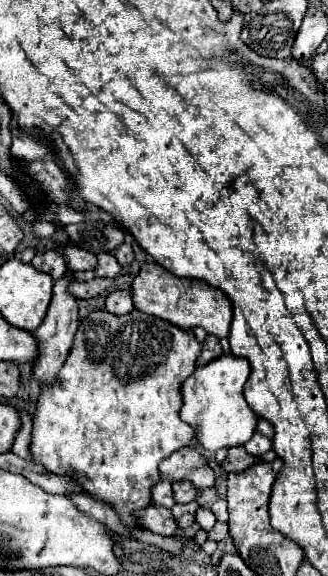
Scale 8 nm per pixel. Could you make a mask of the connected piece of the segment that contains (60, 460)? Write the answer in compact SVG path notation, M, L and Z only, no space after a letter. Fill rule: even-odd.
M99 309L99 311L91 311L81 323L79 323L79 329L77 329L77 335L75 335L75 341L73 341L73 349L59 373L59 379L55 385L51 387L43 387L41 389L41 395L39 395L39 403L37 403L37 409L35 409L35 415L33 415L33 441L31 441L31 453L35 457L35 461L39 461L41 465L45 465L49 471L55 471L57 475L75 475L75 479L79 479L79 485L83 487L83 491L87 495L91 495L93 499L99 499L99 501L105 501L109 503L117 515L121 517L121 521L125 525L131 525L131 527L137 527L135 525L135 519L133 519L133 511L135 509L141 509L141 507L147 507L151 503L151 487L155 485L155 481L159 481L159 463L169 457L173 451L181 449L183 445L189 445L191 439L193 439L193 431L191 431L191 425L183 423L179 419L179 409L181 409L181 395L179 395L179 387L181 383L195 371L195 359L201 351L201 345L199 341L195 339L193 331L183 331L179 329L177 325L171 325L169 321L163 321L159 317L153 317L153 315L145 315L137 309L133 309L131 313L127 315L113 315L105 309Z

